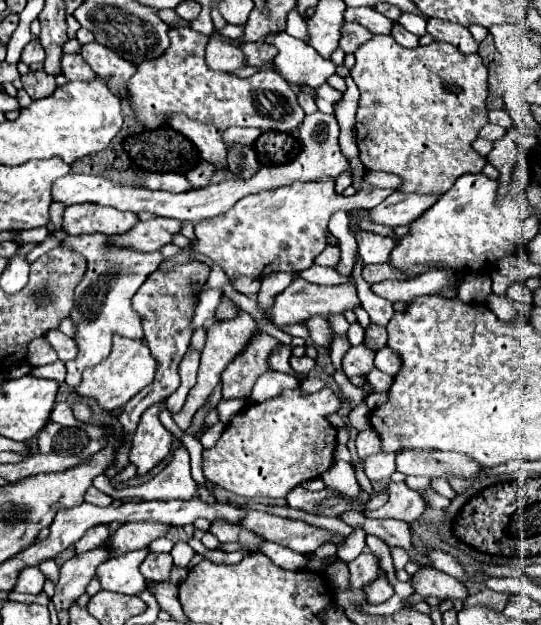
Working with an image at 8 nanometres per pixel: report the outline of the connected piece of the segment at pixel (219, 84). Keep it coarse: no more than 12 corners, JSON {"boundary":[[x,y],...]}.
{"boundary":[[207,36],[171,46],[129,80],[135,116],[169,112],[219,130],[291,132],[305,112],[277,72],[205,64]]}

